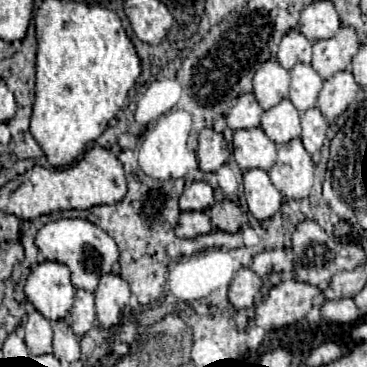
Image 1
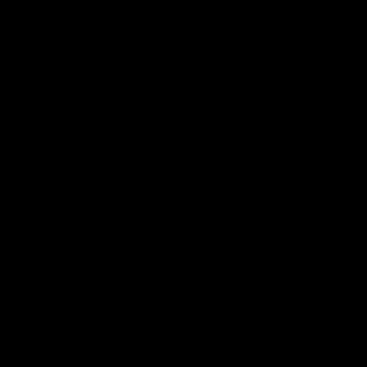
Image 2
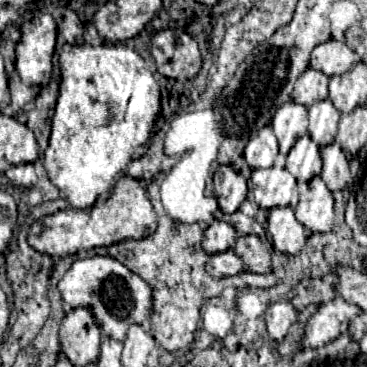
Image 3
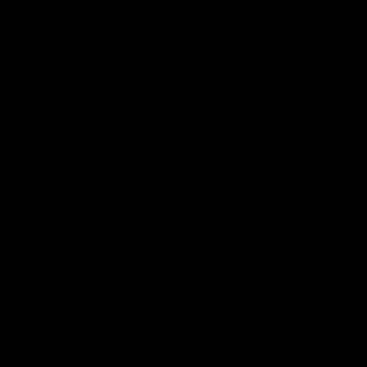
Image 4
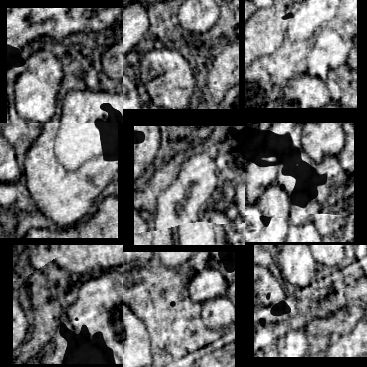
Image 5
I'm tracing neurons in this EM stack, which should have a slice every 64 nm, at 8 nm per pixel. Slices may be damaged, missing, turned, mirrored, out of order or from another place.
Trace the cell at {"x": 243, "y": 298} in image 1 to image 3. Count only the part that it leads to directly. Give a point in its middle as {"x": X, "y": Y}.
{"x": 281, "y": 316}

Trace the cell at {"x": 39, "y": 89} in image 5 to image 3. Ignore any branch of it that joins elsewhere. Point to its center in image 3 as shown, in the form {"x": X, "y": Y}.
{"x": 38, "y": 33}

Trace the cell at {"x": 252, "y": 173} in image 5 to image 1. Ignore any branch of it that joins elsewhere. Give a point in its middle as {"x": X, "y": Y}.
{"x": 272, "y": 79}

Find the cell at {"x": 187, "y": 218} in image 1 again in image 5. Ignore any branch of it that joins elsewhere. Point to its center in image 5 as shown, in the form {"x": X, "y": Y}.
{"x": 219, "y": 314}

